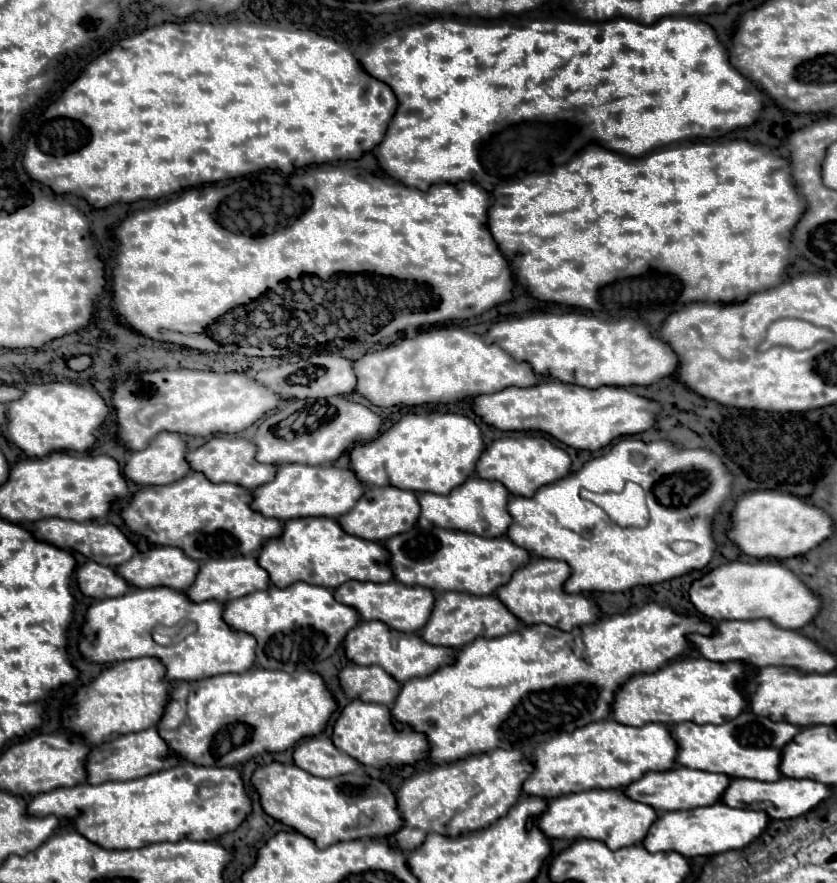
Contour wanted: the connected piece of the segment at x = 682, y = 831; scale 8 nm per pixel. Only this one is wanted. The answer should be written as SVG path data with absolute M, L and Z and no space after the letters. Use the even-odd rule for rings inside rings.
M723 802L713 806L681 810L681 812L663 812L655 824L651 824L647 836L643 838L643 846L649 852L679 852L687 858L693 856L711 856L727 850L737 850L755 840L765 826L769 824L769 816L765 812L755 810L739 810L727 808Z

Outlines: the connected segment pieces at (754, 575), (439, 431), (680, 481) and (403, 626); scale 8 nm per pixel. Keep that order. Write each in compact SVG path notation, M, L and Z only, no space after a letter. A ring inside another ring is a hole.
M777 560L759 562L727 562L709 570L689 588L691 604L715 622L723 620L771 620L779 628L797 630L805 626L819 610L819 598Z
M407 414L397 424L393 424L387 432L379 434L375 440L367 444L355 444L349 450L351 470L355 472L357 480L367 486L395 486L401 490L411 492L439 492L447 494L463 480L467 480L475 472L475 462L483 452L483 440L479 426L461 414Z
M619 440L605 456L589 460L579 472L569 474L553 484L547 484L539 488L539 492L533 498L521 498L513 496L507 504L507 512L511 514L513 522L507 530L507 538L525 548L531 556L547 558L547 560L561 560L567 562L571 568L569 578L563 584L565 592L623 592L633 586L651 586L663 580L671 580L675 576L687 574L691 570L701 570L709 564L715 542L711 538L711 518L723 504L723 500L731 494L731 480L733 476L723 466L721 458L709 450L679 450L671 442L659 440L659 442L641 442L641 440ZM625 482L639 484L649 500L649 522L643 528L621 528L615 524L605 510L601 510L597 504L583 500L579 496L581 488L593 490L593 492L621 492ZM675 540L687 540L695 542L695 550L689 554L675 554L669 544Z
M351 580L351 582L345 582L339 588L335 588L333 596L337 602L355 608L357 614L361 616L361 620L379 620L397 632L417 632L427 622L431 608L433 608L433 592L431 590L421 588L421 586L409 588L409 586L399 584L397 580L383 582L383 584Z

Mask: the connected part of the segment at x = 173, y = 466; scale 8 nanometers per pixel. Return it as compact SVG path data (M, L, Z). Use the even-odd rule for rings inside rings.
M161 432L147 448L133 452L123 468L125 476L141 486L165 486L189 474L185 442L179 434Z

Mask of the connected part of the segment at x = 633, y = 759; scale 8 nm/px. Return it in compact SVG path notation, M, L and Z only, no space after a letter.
M605 718L599 722L591 722L583 728L577 728L575 732L563 732L557 738L551 738L543 744L537 744L533 754L527 756L527 760L535 766L533 774L523 782L523 794L527 796L539 796L539 798L557 798L571 792L583 792L583 790L615 790L625 788L627 784L639 780L647 772L655 770L669 770L675 766L675 752L677 744L669 734L669 728L665 724L643 724L639 728L635 726L623 726L615 722L613 718Z

